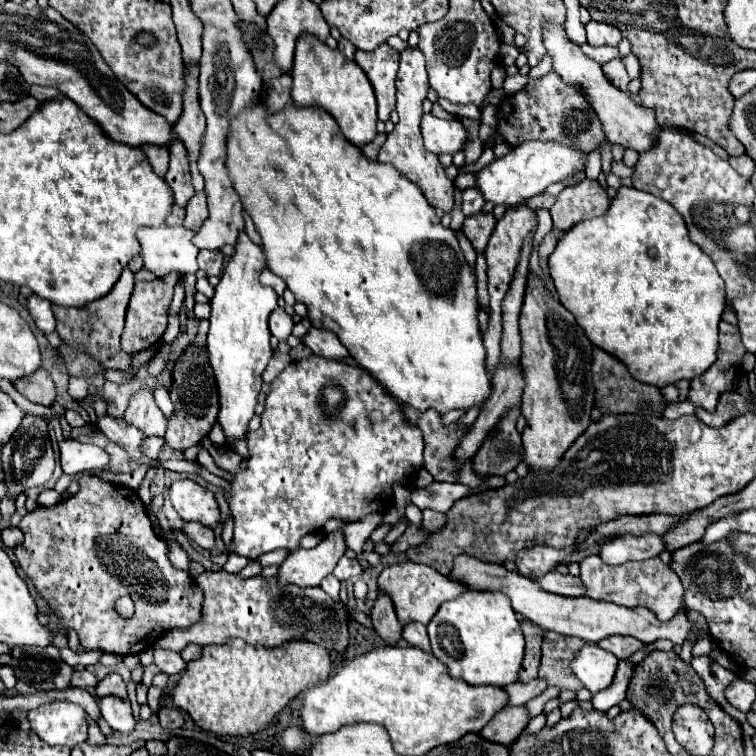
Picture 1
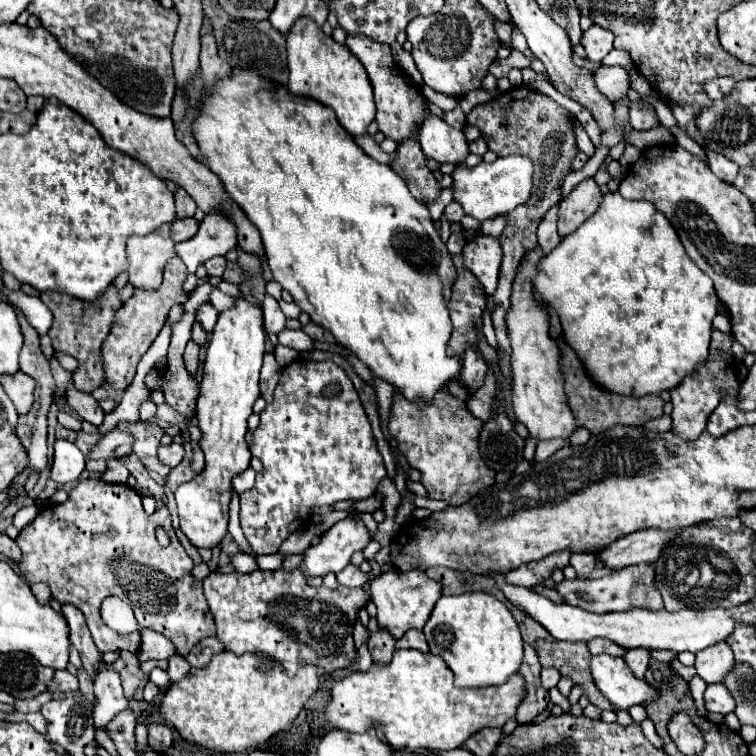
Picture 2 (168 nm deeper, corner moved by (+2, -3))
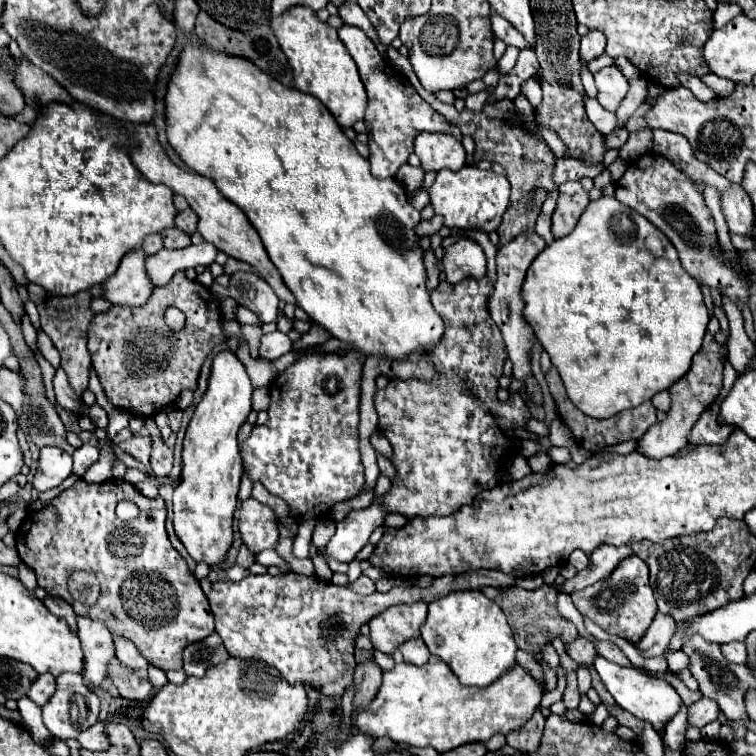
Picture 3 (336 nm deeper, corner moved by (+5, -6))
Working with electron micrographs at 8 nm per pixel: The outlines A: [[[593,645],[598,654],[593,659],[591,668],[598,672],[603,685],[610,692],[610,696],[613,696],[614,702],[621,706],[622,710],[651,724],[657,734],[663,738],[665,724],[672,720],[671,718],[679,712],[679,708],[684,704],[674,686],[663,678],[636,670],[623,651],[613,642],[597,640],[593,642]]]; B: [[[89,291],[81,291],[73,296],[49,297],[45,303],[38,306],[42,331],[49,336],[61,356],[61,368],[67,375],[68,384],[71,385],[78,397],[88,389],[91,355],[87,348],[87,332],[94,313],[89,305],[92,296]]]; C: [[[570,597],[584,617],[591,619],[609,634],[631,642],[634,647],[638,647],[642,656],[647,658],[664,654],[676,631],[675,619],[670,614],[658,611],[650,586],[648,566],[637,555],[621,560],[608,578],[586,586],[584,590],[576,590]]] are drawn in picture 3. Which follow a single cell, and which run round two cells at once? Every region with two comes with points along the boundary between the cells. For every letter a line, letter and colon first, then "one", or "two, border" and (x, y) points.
A: two, border (597, 655), (602, 655), (610, 661), (626, 667), (634, 667)
B: one
C: two, border (658, 611), (638, 642), (638, 646)

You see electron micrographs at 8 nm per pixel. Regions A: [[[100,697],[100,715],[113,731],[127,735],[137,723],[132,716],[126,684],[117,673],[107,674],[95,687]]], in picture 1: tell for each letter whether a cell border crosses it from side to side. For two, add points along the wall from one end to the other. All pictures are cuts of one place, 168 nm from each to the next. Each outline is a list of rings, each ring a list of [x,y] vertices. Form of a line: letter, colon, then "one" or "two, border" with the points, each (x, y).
A: two, border (100, 698), (107, 694), (113, 694), (127, 699)

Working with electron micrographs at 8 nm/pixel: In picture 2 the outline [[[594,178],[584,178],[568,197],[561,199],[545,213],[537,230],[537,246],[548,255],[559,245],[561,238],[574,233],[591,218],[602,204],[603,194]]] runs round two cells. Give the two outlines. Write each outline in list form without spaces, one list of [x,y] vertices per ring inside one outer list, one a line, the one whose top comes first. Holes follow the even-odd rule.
[[[584,178],[557,206],[557,231],[561,238],[574,233],[602,204],[603,194],[594,178]]]
[[[554,205],[545,213],[540,221],[537,230],[537,246],[543,251],[543,256],[548,255],[553,249],[559,245],[561,241],[560,234],[557,231],[557,214],[559,207]]]

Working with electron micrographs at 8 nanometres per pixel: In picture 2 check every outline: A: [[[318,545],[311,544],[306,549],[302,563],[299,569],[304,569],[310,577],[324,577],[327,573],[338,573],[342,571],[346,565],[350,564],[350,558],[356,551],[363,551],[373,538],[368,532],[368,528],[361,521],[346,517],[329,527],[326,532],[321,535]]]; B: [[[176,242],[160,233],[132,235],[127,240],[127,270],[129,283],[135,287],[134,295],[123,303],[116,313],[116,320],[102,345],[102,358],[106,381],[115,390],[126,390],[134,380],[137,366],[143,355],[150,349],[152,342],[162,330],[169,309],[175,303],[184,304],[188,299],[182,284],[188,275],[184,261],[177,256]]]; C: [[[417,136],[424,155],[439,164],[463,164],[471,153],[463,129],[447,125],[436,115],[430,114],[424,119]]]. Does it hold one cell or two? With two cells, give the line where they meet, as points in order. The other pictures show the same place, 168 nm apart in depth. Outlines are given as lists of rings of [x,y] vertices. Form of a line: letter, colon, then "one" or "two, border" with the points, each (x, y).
A: one
B: two, border (176, 256), (164, 266), (162, 280), (155, 288), (136, 288)
C: one

